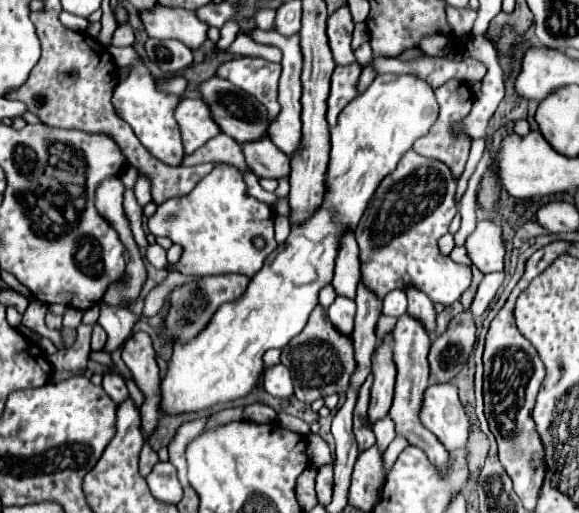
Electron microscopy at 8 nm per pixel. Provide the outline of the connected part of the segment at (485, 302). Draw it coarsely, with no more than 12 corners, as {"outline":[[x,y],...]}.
{"outline":[[503,272],[487,274],[471,308],[475,318],[489,308],[501,286]]}

